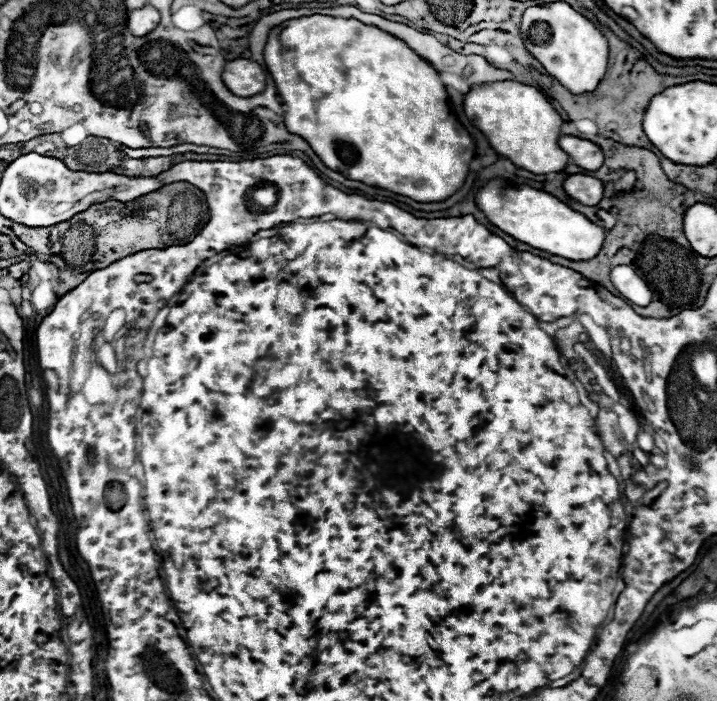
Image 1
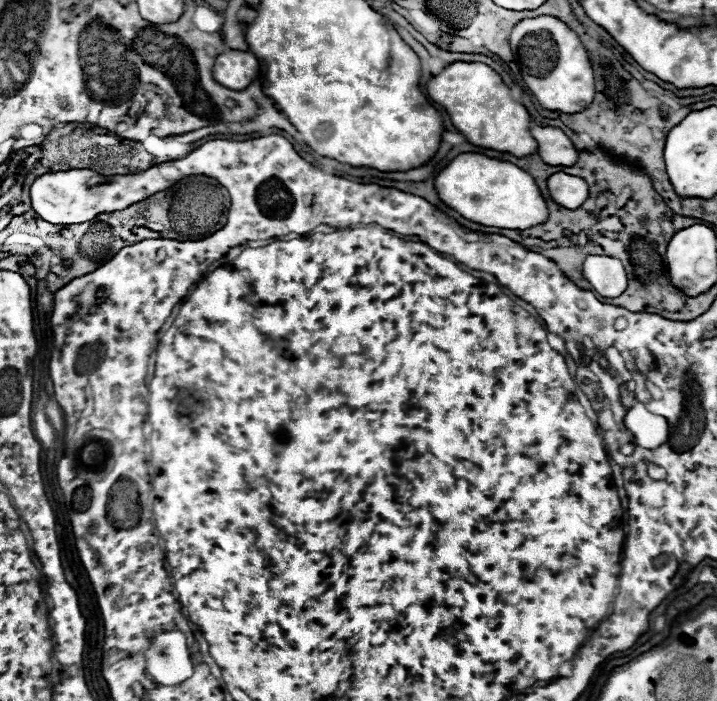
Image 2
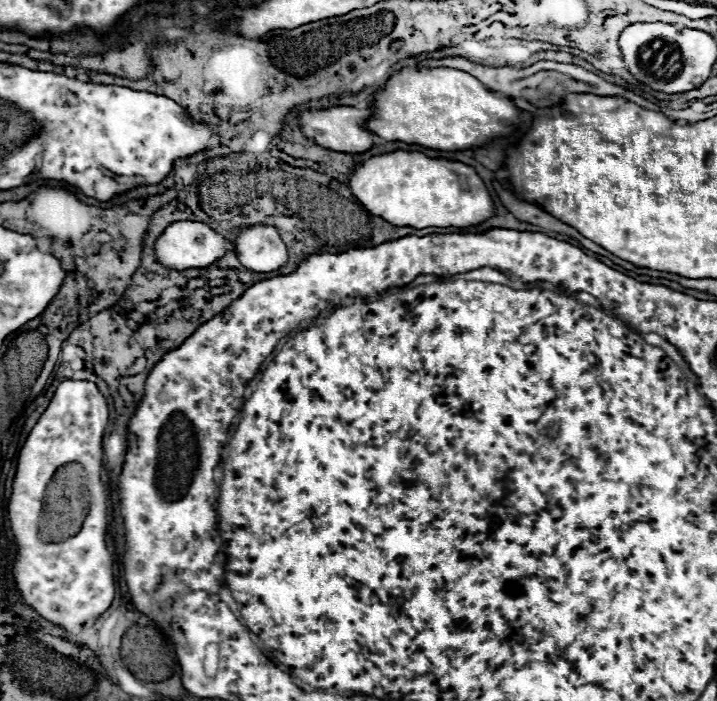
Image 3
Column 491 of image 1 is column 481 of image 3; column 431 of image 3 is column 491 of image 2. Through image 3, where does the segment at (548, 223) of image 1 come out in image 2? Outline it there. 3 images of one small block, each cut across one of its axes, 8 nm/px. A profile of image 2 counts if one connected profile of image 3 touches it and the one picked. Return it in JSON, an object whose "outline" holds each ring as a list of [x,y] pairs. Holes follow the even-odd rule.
{"outline":[[[466,152],[452,158],[448,166],[434,178],[434,188],[446,206],[456,210],[466,220],[482,226],[526,230],[530,226],[542,224],[548,218],[546,202],[534,178],[510,162],[500,162],[484,154]]]}

